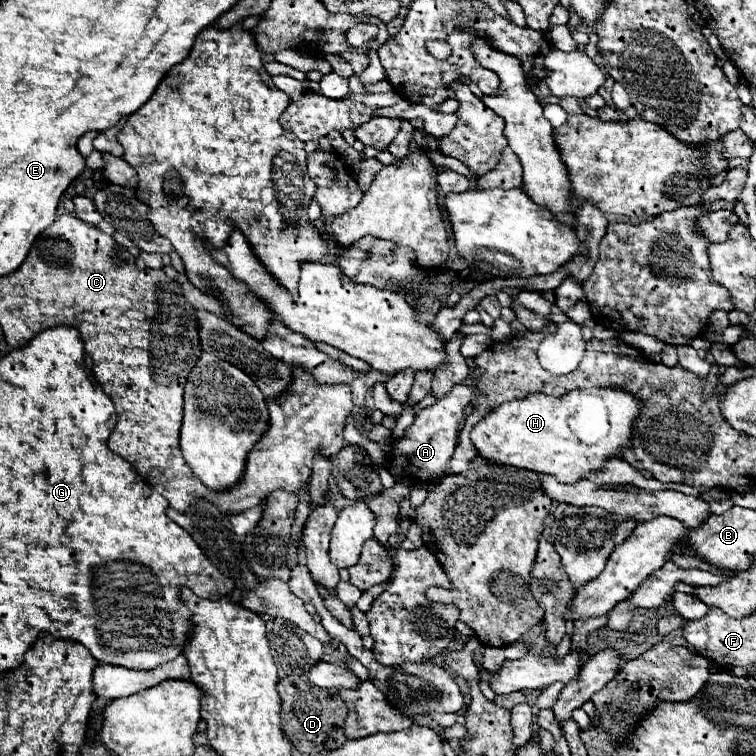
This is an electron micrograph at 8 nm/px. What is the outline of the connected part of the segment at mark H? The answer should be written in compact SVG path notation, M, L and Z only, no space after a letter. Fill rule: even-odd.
M615 387L575 389L563 397L531 393L525 399L501 403L499 407L491 409L477 425L473 425L469 437L477 453L489 463L513 465L535 473L547 473L557 477L557 481L573 483L573 481L581 481L585 473L599 471L605 461L609 461L619 453L621 447L629 445L633 423L635 417L639 415L639 409L641 409L639 399Z

